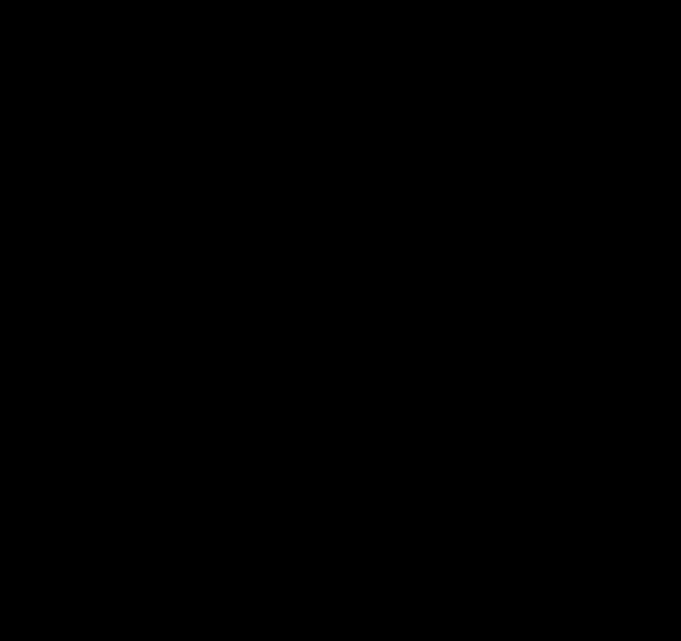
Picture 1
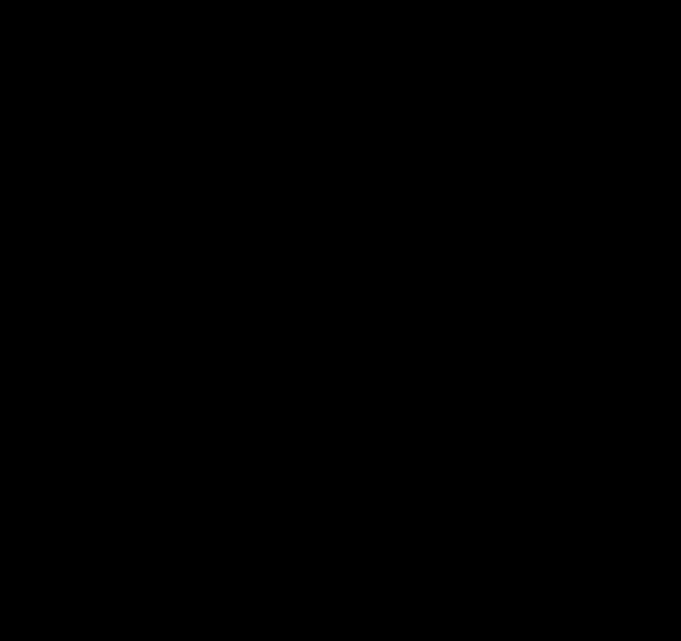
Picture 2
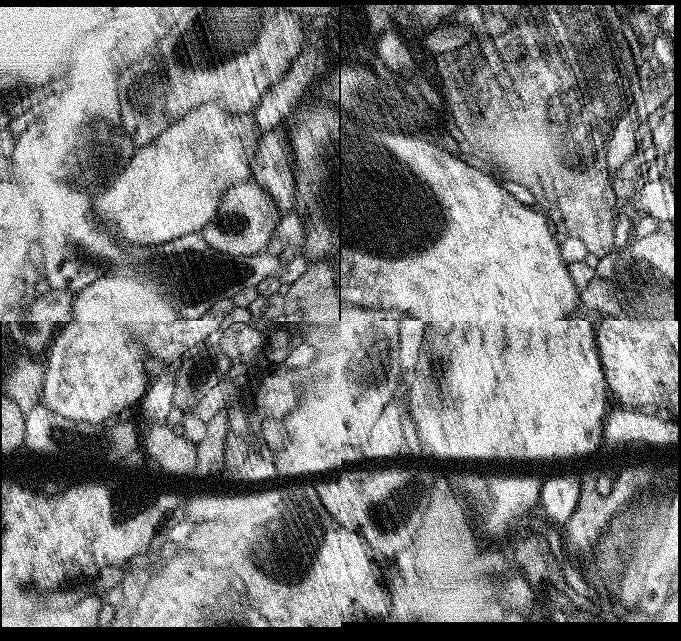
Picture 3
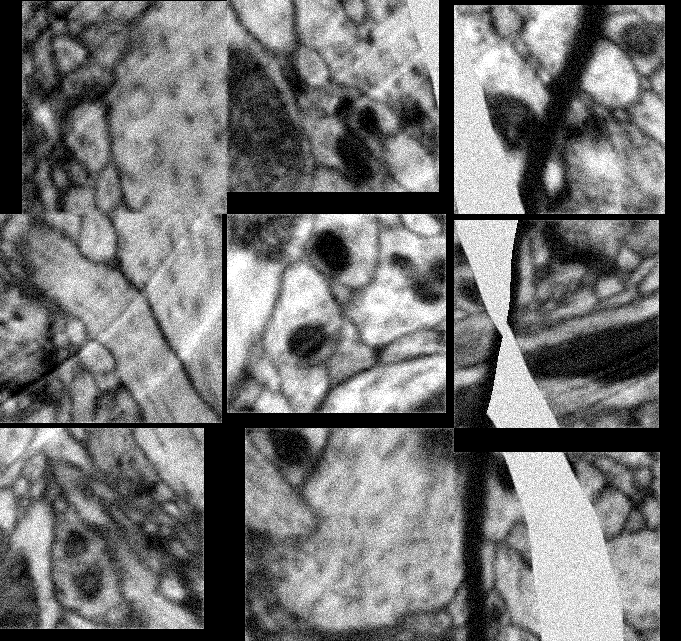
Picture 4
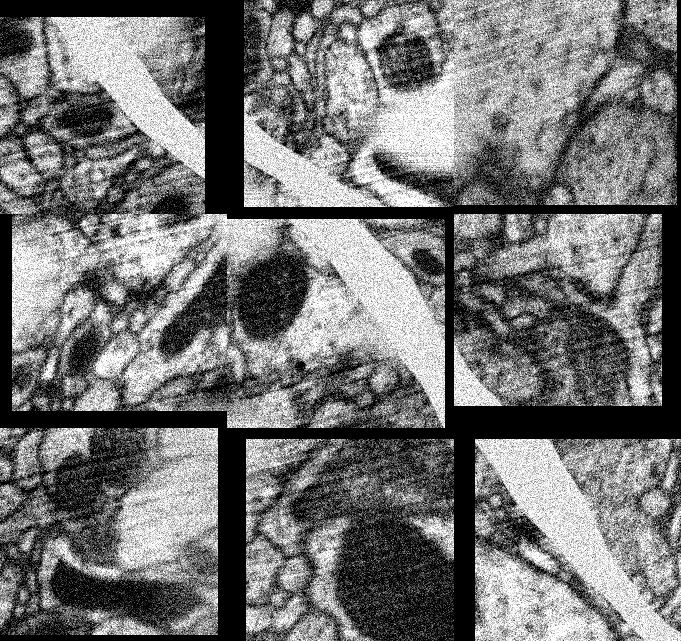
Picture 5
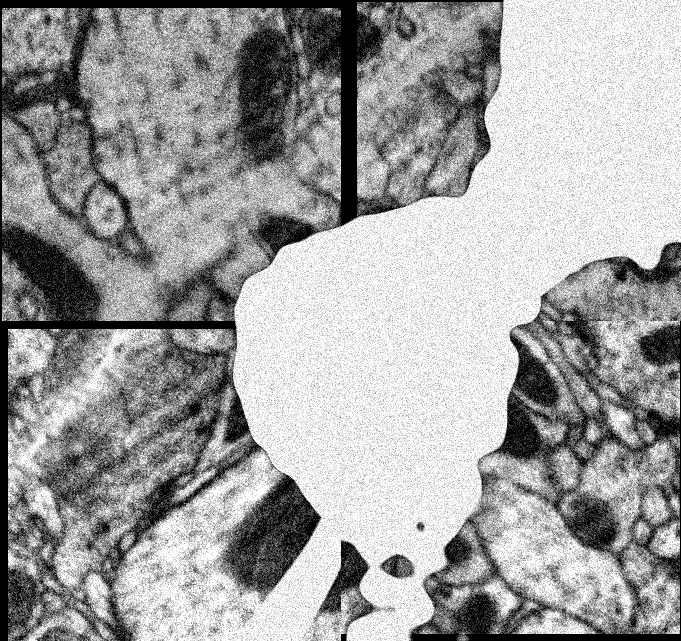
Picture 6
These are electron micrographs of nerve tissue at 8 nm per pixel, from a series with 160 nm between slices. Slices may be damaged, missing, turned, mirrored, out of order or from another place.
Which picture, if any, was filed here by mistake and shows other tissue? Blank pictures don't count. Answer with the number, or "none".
none

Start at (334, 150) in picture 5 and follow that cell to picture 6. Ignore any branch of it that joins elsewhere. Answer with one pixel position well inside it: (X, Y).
(368, 48)

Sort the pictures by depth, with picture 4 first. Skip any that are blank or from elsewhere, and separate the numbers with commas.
4, 6, 3, 5

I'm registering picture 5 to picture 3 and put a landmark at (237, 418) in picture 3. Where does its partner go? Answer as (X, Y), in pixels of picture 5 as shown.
(284, 79)

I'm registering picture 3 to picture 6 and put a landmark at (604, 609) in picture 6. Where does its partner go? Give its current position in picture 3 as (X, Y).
(61, 256)

